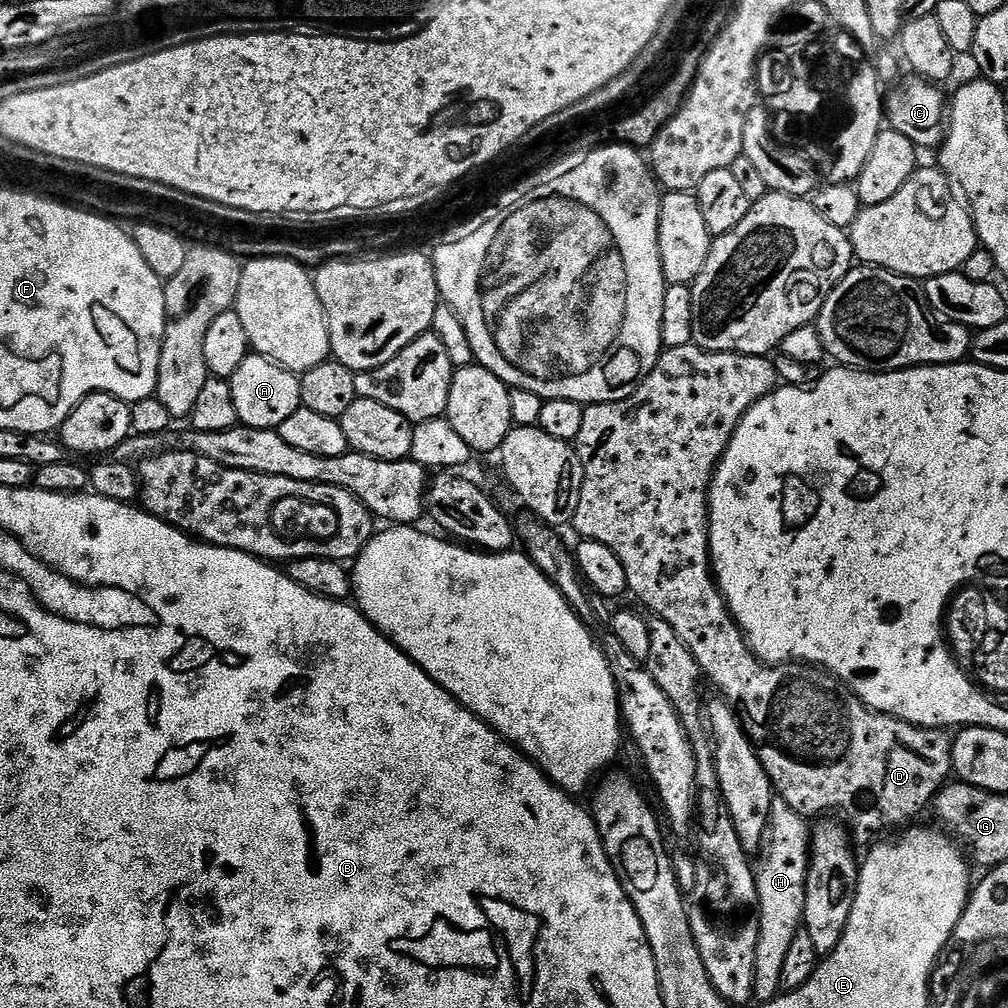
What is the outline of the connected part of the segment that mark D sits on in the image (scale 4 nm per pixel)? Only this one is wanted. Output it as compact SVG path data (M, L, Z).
M693 343L677 348L664 348L660 354L660 361L654 366L654 370L650 370L646 379L636 387L633 396L627 396L624 400L609 404L587 405L582 418L582 430L578 430L578 438L574 442L576 455L579 456L580 463L584 466L584 481L578 498L578 510L574 514L571 527L576 528L577 537L597 540L610 546L610 550L614 550L614 554L618 554L618 562L622 562L622 566L626 570L628 592L631 595L636 595L652 611L651 615L655 619L665 620L674 630L674 634L678 634L678 638L682 638L682 642L698 662L701 673L707 679L708 676L712 679L713 684L720 690L719 695L736 709L740 719L744 721L744 730L752 739L758 758L773 782L775 795L783 803L788 804L790 810L794 810L805 818L813 818L812 816L820 818L825 814L839 814L846 821L847 827L854 833L855 839L859 843L861 840L864 846L868 846L877 838L883 837L880 835L887 828L903 829L909 823L907 820L911 816L918 815L927 804L929 807L933 803L936 793L949 783L954 772L952 766L953 737L945 729L916 728L910 722L876 712L873 708L867 708L831 672L819 666L799 662L775 666L763 664L752 652L748 641L744 639L744 632L736 624L736 619L732 617L732 611L728 609L724 595L720 592L720 587L716 585L712 571L712 555L708 549L708 489L712 487L712 476L716 473L716 467L719 466L725 450L728 449L730 438L740 425L740 419L758 401L766 398L778 387L776 368L770 361L768 356L744 356L741 352L708 352Z

